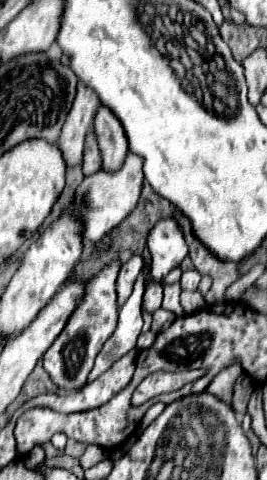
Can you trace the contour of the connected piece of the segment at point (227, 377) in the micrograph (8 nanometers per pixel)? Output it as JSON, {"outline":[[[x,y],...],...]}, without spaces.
{"outline":[[[229,363],[229,367],[225,367],[223,373],[219,373],[213,383],[209,385],[209,393],[217,395],[221,401],[231,401],[231,389],[235,379],[241,375],[241,363]]]}

